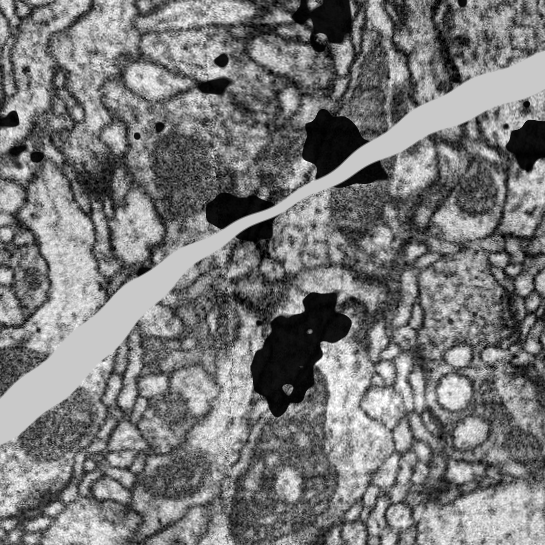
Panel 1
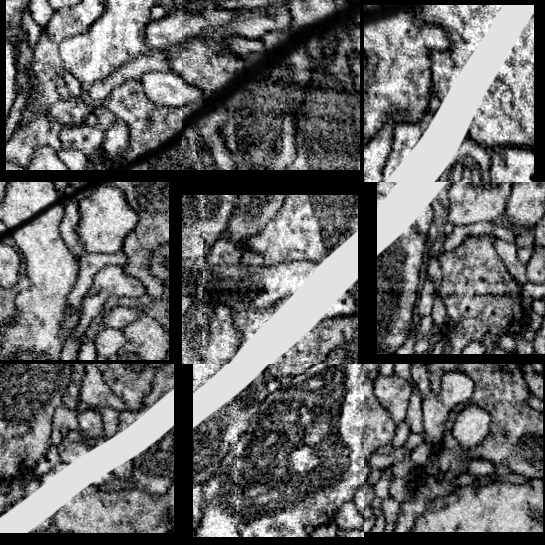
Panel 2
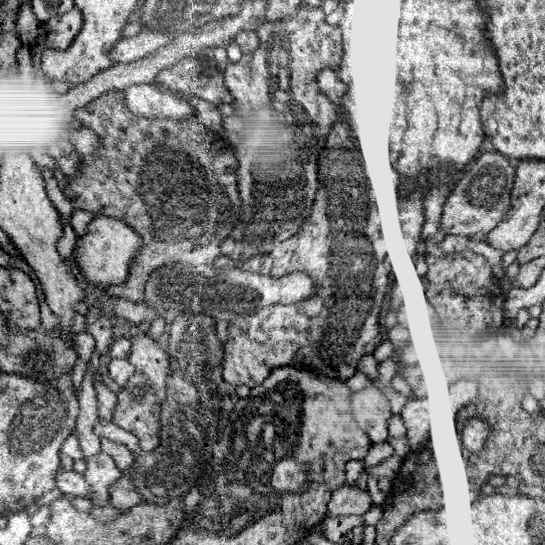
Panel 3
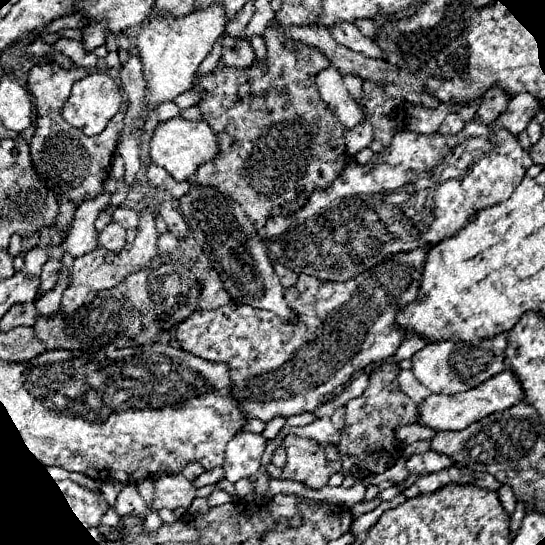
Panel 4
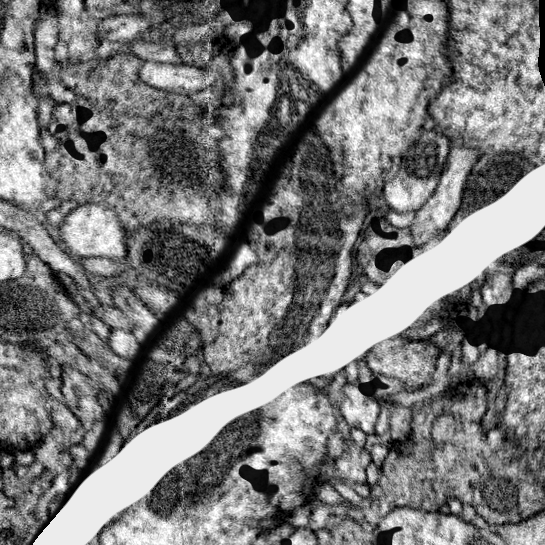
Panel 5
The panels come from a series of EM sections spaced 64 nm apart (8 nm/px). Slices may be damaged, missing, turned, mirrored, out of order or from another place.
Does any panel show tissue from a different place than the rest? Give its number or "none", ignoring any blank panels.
none

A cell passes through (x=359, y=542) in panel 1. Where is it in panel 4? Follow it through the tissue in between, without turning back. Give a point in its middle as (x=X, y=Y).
(x=170, y=492)

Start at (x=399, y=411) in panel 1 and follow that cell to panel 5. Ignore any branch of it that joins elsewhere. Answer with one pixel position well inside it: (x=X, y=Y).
(x=358, y=412)

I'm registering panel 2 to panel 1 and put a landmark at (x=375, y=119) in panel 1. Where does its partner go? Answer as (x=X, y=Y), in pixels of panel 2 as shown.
(x=342, y=90)

